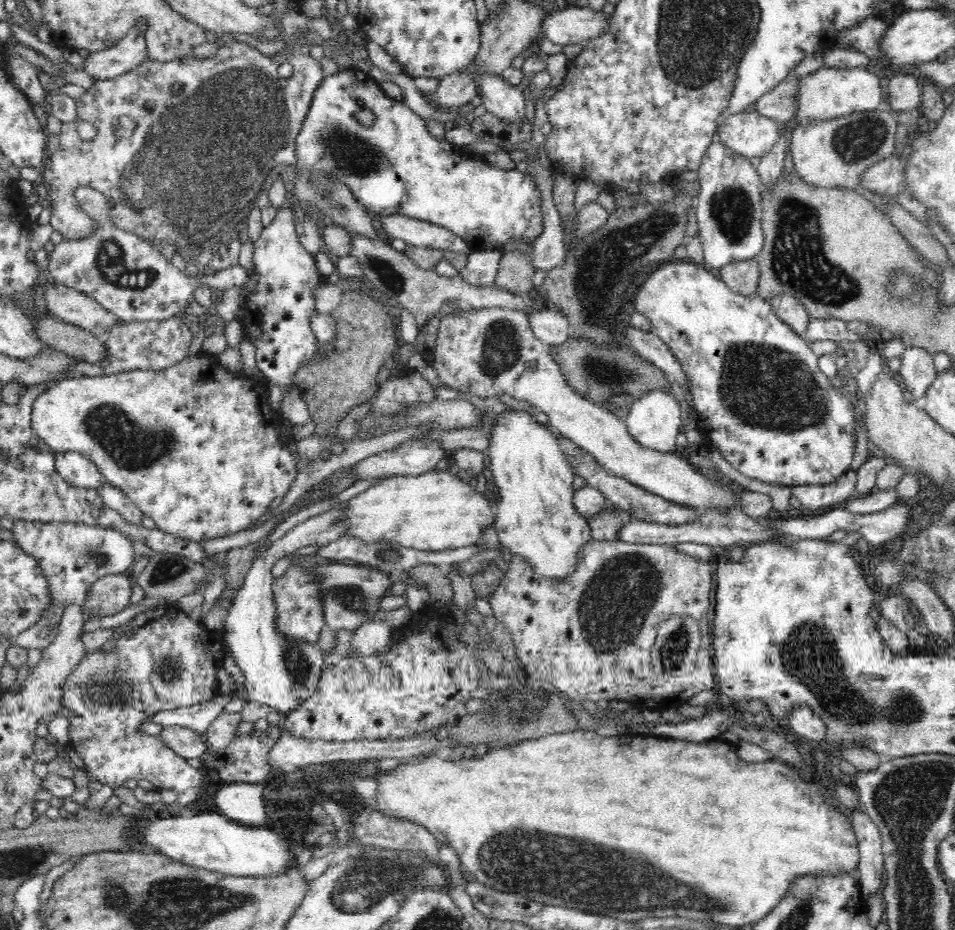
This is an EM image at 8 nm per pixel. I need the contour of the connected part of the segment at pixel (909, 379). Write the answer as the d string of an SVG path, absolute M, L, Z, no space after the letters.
M907 347L901 359L901 367L897 376L911 394L910 399L922 402L926 391L936 380L939 372L934 367L933 355L922 348Z

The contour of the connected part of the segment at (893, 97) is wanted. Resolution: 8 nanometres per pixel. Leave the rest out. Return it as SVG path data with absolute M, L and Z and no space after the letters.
M898 74L888 82L888 103L892 113L918 109L922 102L922 86L914 75Z

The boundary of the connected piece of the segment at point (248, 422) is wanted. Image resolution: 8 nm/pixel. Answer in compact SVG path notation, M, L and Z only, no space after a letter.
M199 352L196 356L187 356L178 364L162 370L118 371L94 377L89 377L86 374L79 378L58 381L36 400L34 410L32 410L32 428L54 452L78 452L92 459L92 462L103 472L107 482L124 492L127 498L144 512L146 517L152 518L158 530L176 535L177 538L201 543L247 530L268 511L276 498L287 496L292 485L296 483L299 474L299 460L292 453L290 444L297 444L297 441L290 433L291 425L289 423L287 423L286 435L282 435L286 418L280 412L272 409L268 398L270 398L270 393L268 393L267 381L244 372L228 372L226 367L220 364L217 355Z

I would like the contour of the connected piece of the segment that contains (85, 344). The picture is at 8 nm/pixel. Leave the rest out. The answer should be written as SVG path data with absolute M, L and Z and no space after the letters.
M47 315L37 318L35 326L40 340L76 362L98 364L106 360L105 343L78 326L66 324Z

